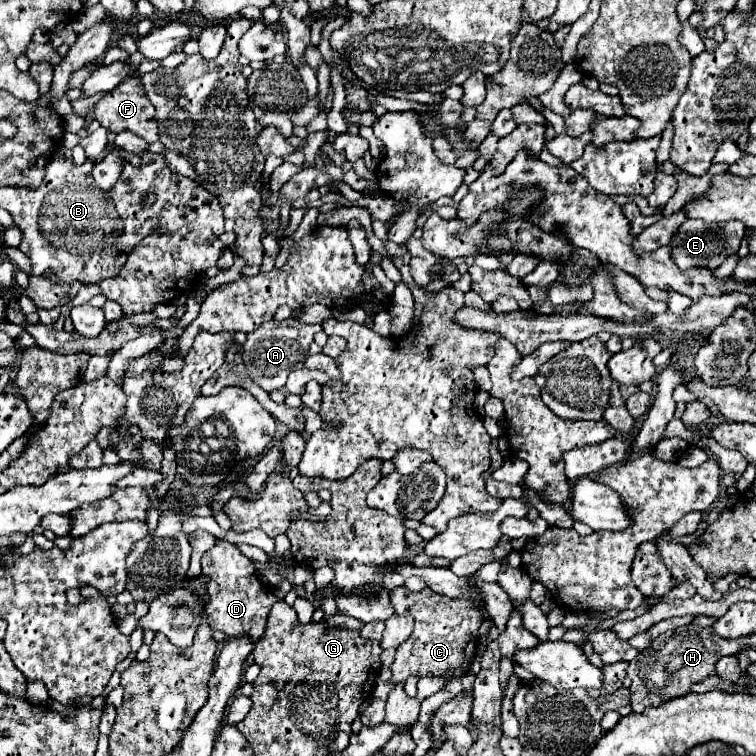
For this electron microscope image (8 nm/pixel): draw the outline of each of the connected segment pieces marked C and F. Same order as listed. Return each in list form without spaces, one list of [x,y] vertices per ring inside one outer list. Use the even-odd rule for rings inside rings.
[[[400,586],[390,592],[396,614],[410,614],[414,618],[414,630],[410,638],[398,646],[396,660],[392,662],[392,682],[404,682],[408,676],[446,676],[458,678],[470,670],[477,652],[478,628],[482,624],[480,608],[474,604],[469,593],[459,598],[436,594],[428,588],[410,592]]]
[[[138,76],[128,78],[112,92],[102,96],[94,106],[94,116],[106,130],[130,130],[146,142],[158,140],[156,110],[148,102]]]

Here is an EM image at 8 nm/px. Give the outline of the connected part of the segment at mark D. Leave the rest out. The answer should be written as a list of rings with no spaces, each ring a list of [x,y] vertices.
[[[216,540],[216,544],[204,554],[202,572],[212,578],[208,582],[210,600],[206,606],[210,628],[220,630],[230,638],[250,634],[254,640],[258,640],[264,632],[268,612],[272,604],[278,600],[274,596],[274,588],[258,582],[258,574],[250,574],[250,560],[234,544],[226,540]]]

